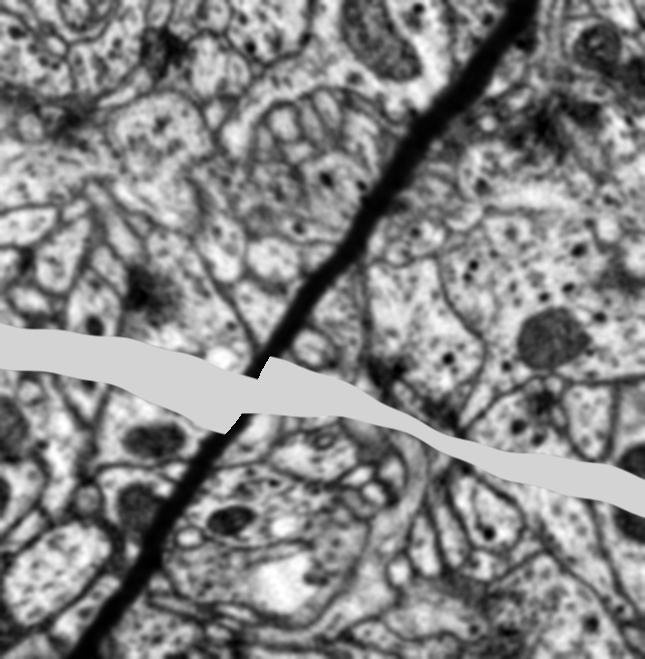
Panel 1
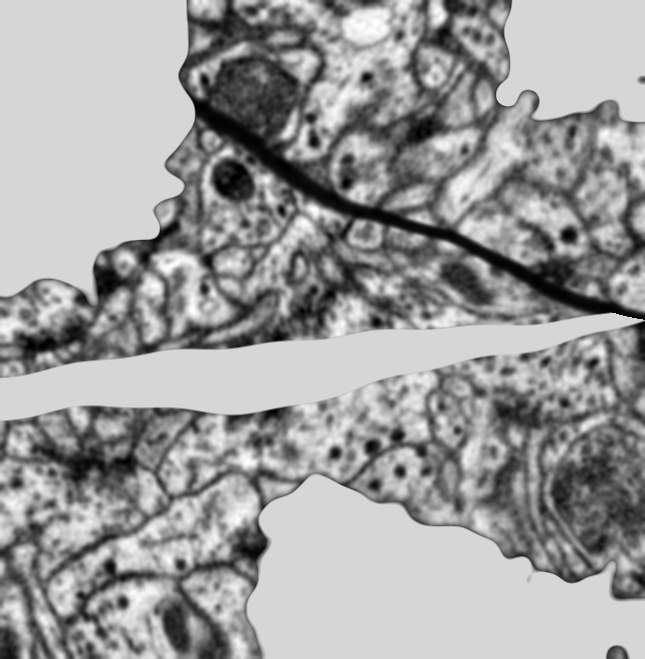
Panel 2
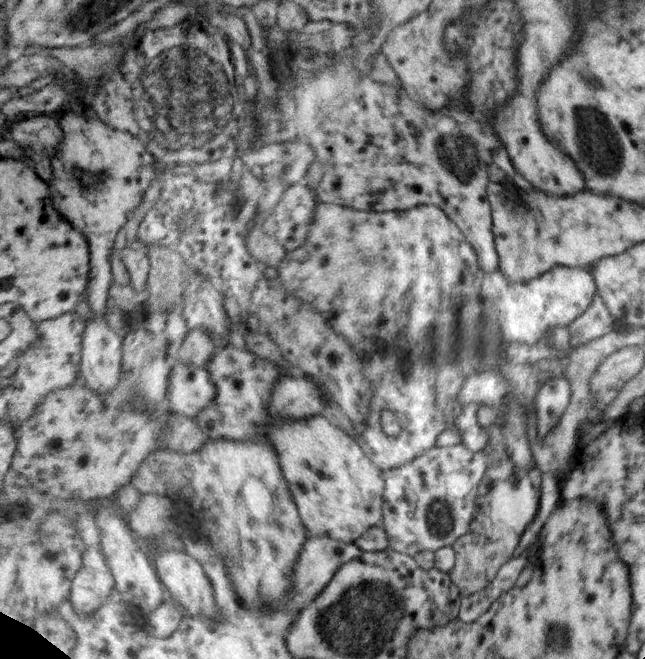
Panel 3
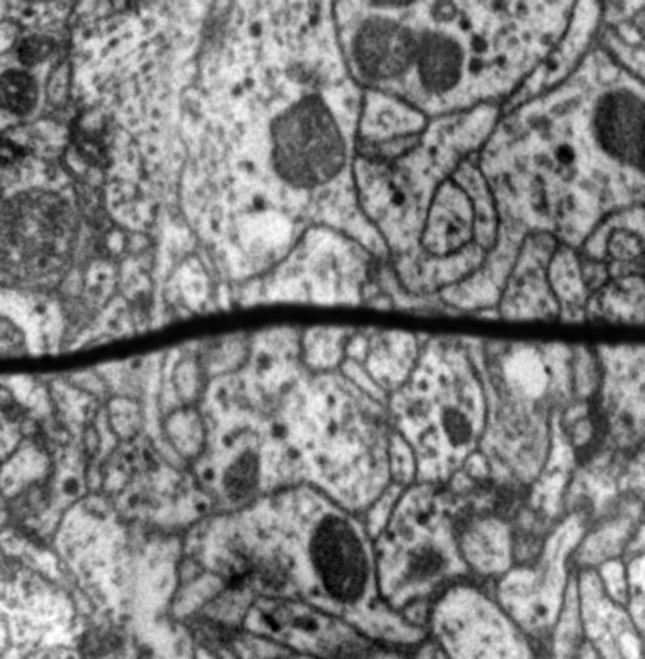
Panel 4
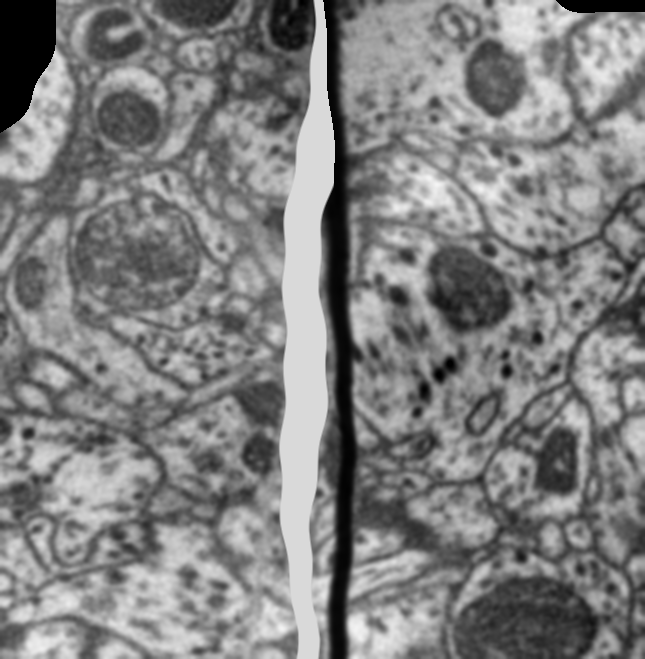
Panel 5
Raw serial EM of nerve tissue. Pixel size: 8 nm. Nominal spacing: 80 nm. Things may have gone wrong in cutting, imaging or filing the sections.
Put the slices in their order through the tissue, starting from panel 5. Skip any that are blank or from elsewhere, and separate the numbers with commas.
5, 2, 3, 1, 4

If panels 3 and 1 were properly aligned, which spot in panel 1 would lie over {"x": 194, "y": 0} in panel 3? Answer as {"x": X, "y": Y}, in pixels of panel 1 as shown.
{"x": 544, "y": 18}

